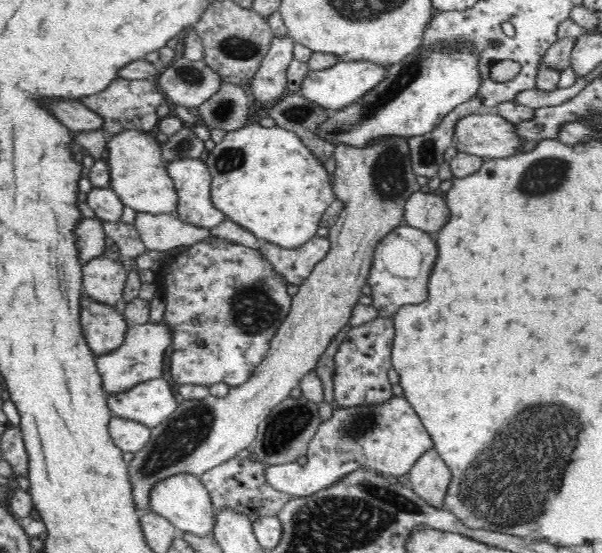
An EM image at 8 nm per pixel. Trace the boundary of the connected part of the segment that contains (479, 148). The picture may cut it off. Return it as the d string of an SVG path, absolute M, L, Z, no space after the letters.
M493 110L462 115L453 124L454 144L458 152L483 159L510 158L519 155L526 142L513 132L513 123Z

